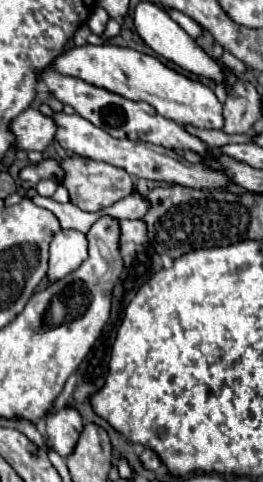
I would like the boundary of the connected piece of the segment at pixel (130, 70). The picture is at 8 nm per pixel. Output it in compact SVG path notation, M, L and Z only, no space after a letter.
M112 44L74 46L58 54L58 58L54 58L50 68L54 68L64 76L74 76L92 86L110 90L122 98L148 102L150 106L156 108L160 116L174 120L178 124L192 124L196 128L216 128L216 130L220 130L224 124L222 104L216 100L214 92L208 86L192 78L186 78L176 70L166 68L154 56L146 56L130 48L120 48Z

